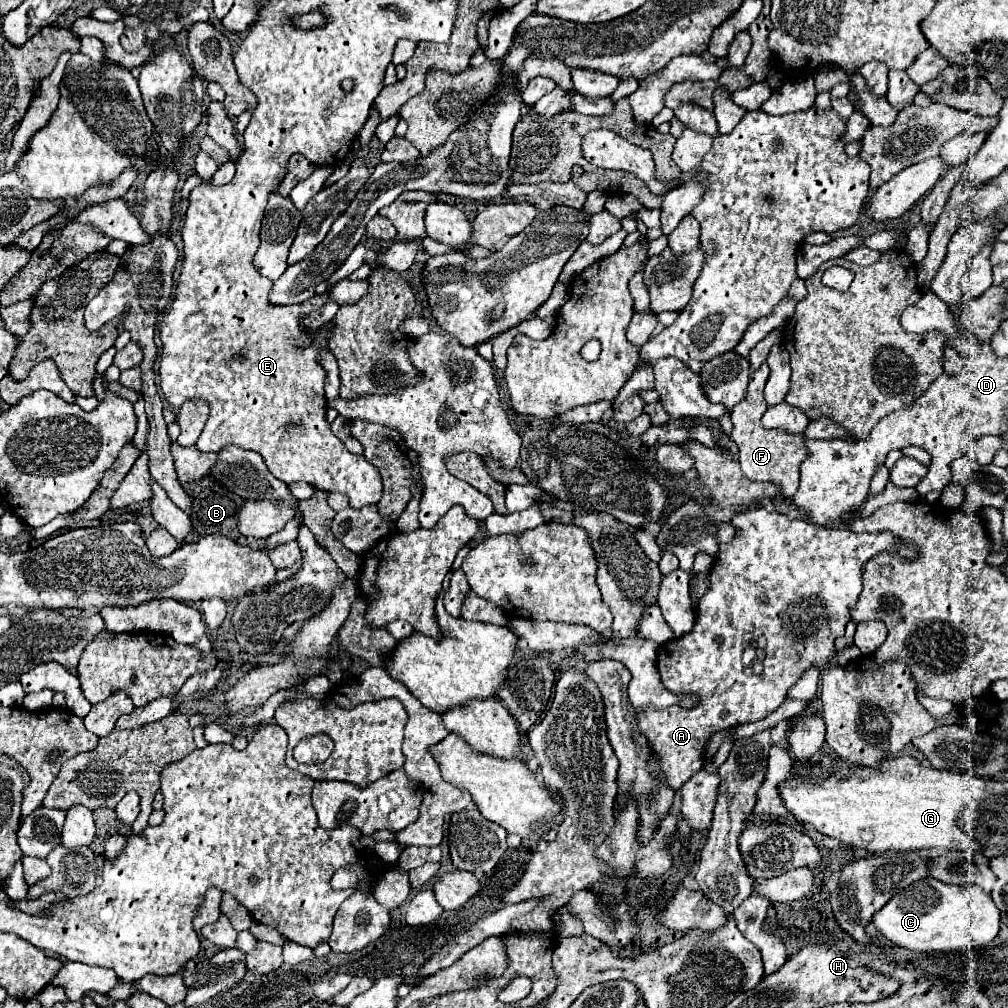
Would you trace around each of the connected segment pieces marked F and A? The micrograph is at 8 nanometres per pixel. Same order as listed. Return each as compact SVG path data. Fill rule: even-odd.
M761 364L749 380L749 392L747 398L743 398L731 412L731 420L735 424L733 432L729 434L733 440L739 442L741 452L741 470L749 480L759 482L775 482L781 486L783 496L791 498L797 490L799 482L799 464L805 458L805 444L803 434L791 436L791 434L779 434L779 430L767 430L761 426L761 414L767 410L767 402L763 398L763 388L769 378L769 366Z
M755 508L749 512L741 512L737 514L731 524L735 528L741 530L739 536L735 536L729 544L721 544L719 546L719 554L713 560L713 566L709 568L709 590L705 592L705 596L701 596L699 606L697 606L697 616L695 616L695 626L689 634L669 640L667 644L663 644L659 648L657 654L657 668L661 674L661 682L663 686L677 694L677 696L697 696L697 704L693 708L683 708L683 706L675 706L675 708L645 708L641 712L637 712L637 720L639 720L639 730L647 736L653 752L661 758L661 774L667 778L669 786L673 786L675 790L679 790L689 778L691 774L695 774L697 770L701 770L705 766L705 762L701 760L701 748L705 744L705 740L717 732L717 730L725 730L729 726L739 726L745 722L755 722L761 720L765 716L769 716L771 712L775 712L787 698L787 692L793 684L797 684L797 680L803 676L803 672L807 672L809 668L819 668L823 670L829 660L837 654L835 650L835 640L839 636L845 634L845 626L851 620L851 608L857 604L859 594L861 594L861 568L863 564L873 558L875 554L883 552L885 548L903 548L903 542L895 540L889 532L881 532L881 534L857 534L849 528L817 528L813 524L807 524L805 520L789 520L785 514L779 512L767 512L767 508ZM715 636L721 638L721 644L715 644Z

